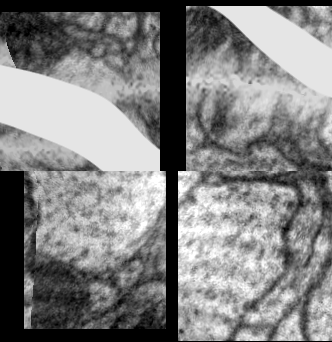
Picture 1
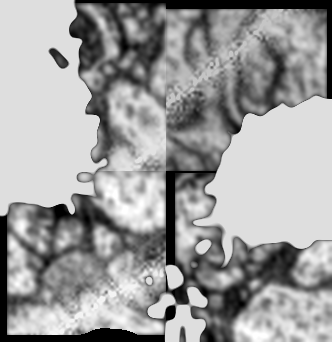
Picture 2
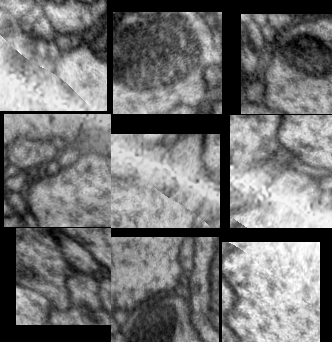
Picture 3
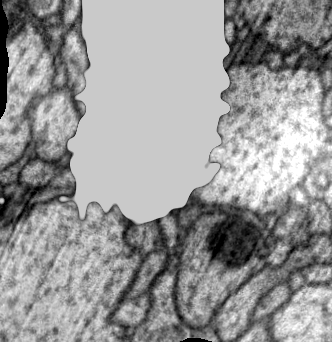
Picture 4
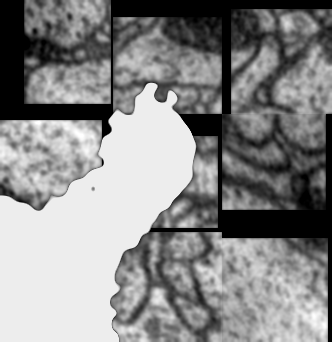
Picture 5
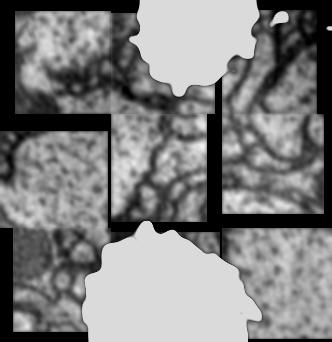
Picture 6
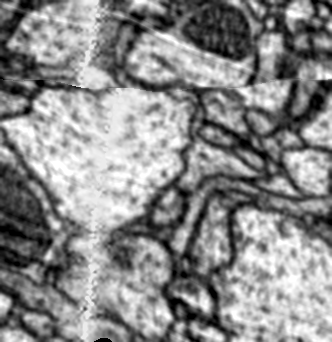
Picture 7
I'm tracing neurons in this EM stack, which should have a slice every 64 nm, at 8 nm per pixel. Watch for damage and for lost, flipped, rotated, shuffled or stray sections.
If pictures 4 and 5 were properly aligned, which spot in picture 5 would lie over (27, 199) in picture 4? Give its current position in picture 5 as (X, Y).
(289, 199)

